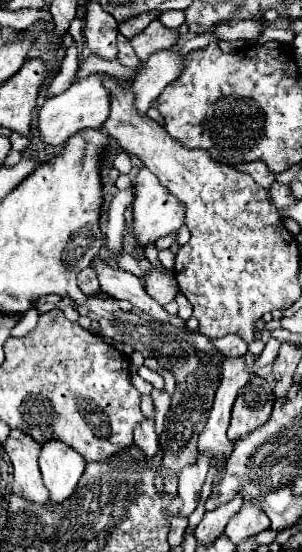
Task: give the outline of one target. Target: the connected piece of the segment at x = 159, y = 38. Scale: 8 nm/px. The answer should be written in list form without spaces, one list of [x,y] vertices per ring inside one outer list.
[[[152,21],[142,33],[138,33],[130,43],[138,55],[138,59],[144,63],[152,53],[158,53],[160,49],[168,49],[168,45],[176,45],[178,33],[172,29],[166,29],[160,21]]]

